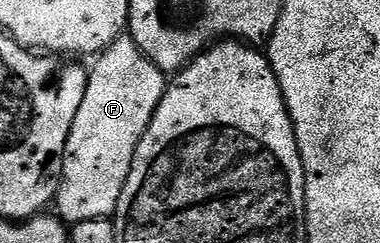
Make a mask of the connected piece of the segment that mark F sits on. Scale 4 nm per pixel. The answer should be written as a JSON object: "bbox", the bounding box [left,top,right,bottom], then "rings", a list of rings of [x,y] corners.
{"bbox":[54,36,166,224],"rings":[[[121,36],[111,42],[95,62],[96,67],[91,67],[88,75],[86,96],[74,116],[74,124],[68,133],[68,143],[64,145],[62,173],[58,178],[54,199],[54,206],[60,209],[59,217],[68,224],[108,220],[113,217],[112,213],[117,213],[136,149],[142,136],[148,131],[148,125],[152,123],[166,89],[165,71],[159,70],[130,36]]]}

